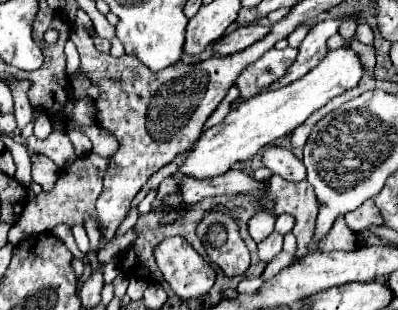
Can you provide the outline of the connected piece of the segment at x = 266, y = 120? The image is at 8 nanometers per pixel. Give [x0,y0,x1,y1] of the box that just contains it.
[174,48,364,186]

